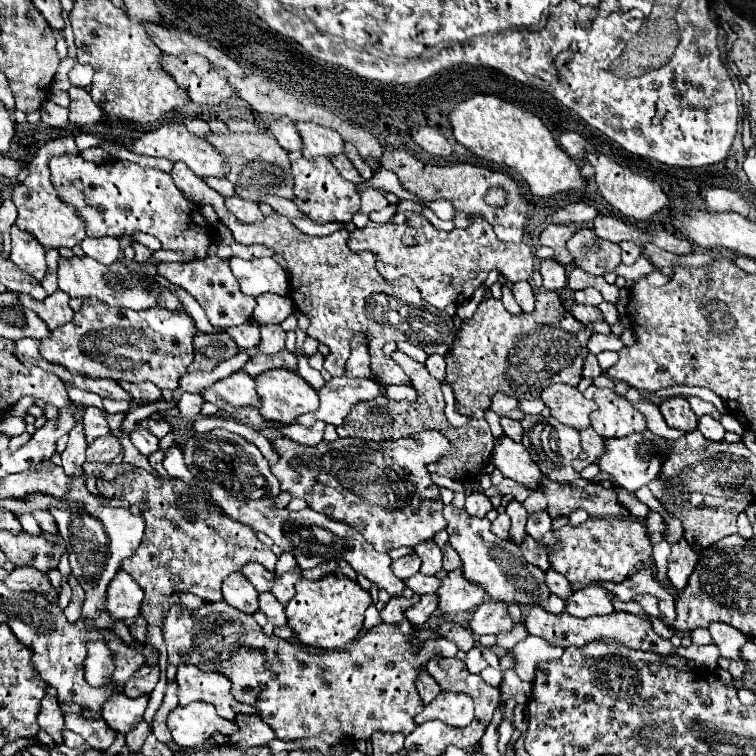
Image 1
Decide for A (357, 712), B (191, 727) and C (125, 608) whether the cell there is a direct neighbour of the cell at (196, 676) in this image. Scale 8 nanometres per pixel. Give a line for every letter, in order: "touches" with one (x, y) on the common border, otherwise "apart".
A: touches (226, 677)
B: touches (210, 703)
C: apart

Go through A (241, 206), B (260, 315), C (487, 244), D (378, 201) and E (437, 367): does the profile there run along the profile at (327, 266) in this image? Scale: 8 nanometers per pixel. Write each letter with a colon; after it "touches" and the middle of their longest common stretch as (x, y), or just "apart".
A: touches (237, 219)
B: touches (292, 301)
C: touches (396, 278)
D: apart
E: touches (437, 353)

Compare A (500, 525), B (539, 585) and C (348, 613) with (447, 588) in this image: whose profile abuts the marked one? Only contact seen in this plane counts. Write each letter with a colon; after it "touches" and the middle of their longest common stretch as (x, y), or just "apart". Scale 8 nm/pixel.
A: apart
B: touches (474, 584)
C: apart

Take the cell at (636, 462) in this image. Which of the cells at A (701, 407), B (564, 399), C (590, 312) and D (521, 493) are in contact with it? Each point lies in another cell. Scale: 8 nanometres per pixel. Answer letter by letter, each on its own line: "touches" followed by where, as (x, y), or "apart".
A: apart
B: apart
C: apart
D: apart

